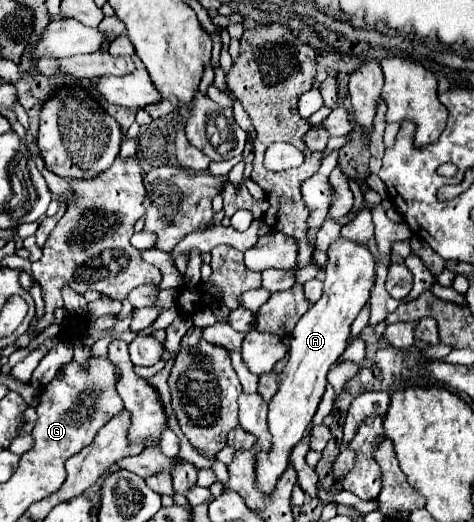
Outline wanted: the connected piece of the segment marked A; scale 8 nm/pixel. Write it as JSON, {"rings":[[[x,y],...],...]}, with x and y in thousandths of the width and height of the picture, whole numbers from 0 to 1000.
{"rings":[[[711,458],[694,481],[694,508],[686,515],[686,538],[681,538],[681,565],[656,588],[635,615],[622,623],[610,669],[614,688],[601,699],[597,715],[589,718],[589,749],[568,772],[568,799],[563,814],[576,833],[576,856],[563,868],[542,872],[542,929],[555,944],[576,941],[589,910],[601,902],[610,887],[610,864],[643,837],[648,814],[656,810],[669,776],[686,753],[690,741],[690,715],[703,695],[724,680],[741,619],[757,603],[757,596],[770,588],[783,565],[783,550],[791,542],[791,500],[774,473],[762,473],[757,466]]]}

